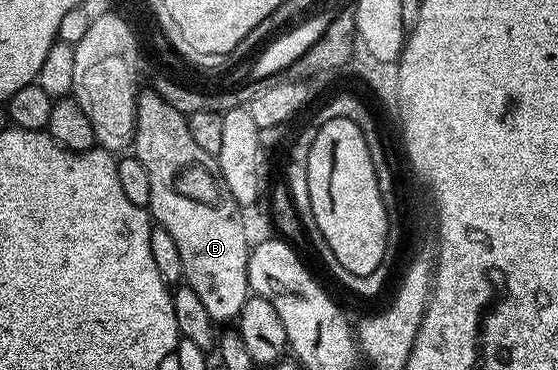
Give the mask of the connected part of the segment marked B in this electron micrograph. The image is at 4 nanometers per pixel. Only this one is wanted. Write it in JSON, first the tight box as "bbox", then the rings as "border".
{"bbox":[132,90,252,326],"border":[[[153,90],[138,93],[132,152],[142,163],[144,170],[148,170],[148,182],[152,185],[148,211],[153,223],[166,230],[175,239],[176,247],[180,250],[185,287],[196,290],[200,302],[204,302],[204,310],[208,310],[215,325],[226,326],[222,324],[229,320],[230,323],[237,321],[240,310],[244,310],[244,302],[252,295],[248,278],[252,245],[244,238],[240,206],[234,201],[224,182],[216,157],[208,154],[192,139],[189,119],[180,110],[176,110],[176,106],[168,106],[168,102],[164,102],[164,98],[160,98],[160,94]]]}

